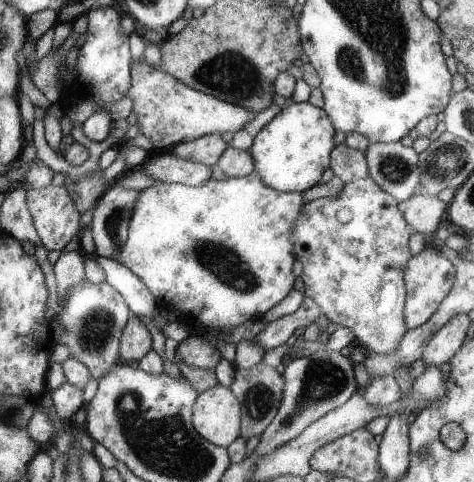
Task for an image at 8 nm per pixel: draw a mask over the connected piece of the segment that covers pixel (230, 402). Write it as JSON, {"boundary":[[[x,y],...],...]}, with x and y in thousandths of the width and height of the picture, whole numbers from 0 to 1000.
{"boundary":[[[454,799],[416,824],[405,876],[432,913],[479,929],[508,905],[508,834],[483,803]]]}

